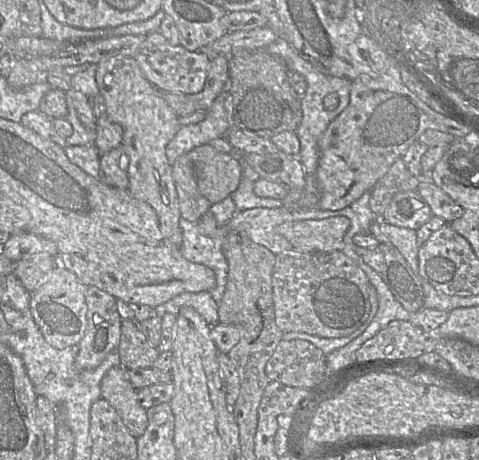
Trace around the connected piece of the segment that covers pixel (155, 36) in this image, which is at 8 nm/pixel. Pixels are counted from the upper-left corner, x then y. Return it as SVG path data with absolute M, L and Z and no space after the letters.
M154 31L145 36L133 57L145 78L161 92L196 94L204 88L212 56L189 51L180 44L172 45L159 31Z

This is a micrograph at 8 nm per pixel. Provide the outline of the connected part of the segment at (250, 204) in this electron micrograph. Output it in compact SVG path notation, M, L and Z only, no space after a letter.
M243 166L243 173L238 188L229 196L234 201L237 212L248 209L263 208L282 208L281 200L273 198L261 198L254 193L253 187L255 181L260 176L250 166Z

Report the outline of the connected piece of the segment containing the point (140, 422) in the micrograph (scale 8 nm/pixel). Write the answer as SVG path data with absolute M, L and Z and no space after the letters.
M121 365L112 367L101 381L101 397L115 408L129 433L138 438L145 432L148 420L147 411L138 402L136 391L128 370Z

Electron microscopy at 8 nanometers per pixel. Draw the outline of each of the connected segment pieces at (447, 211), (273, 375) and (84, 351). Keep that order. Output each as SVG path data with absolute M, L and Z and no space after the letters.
M420 181L416 190L428 204L434 216L442 218L446 223L461 217L462 207L457 205L434 182Z
M282 339L266 363L265 374L270 381L307 389L326 371L325 357L318 347L306 340Z
M90 285L86 287L85 300L87 327L75 356L75 366L80 370L99 366L110 352L117 350L121 335L122 318L114 296Z

